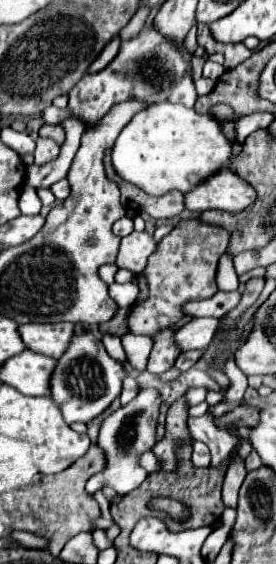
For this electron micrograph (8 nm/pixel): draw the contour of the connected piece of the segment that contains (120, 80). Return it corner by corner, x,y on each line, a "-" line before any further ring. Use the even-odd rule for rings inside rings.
143,28
137,38
123,40
115,60
97,74
85,74
68,96
73,116
79,116
85,124
99,120
107,108
119,104
119,100
127,100
127,96
143,96
143,100
151,100
151,104
177,102
189,108
193,108
197,100
189,58
185,58
183,48
171,48
171,44
167,44
167,40
163,40
153,28

